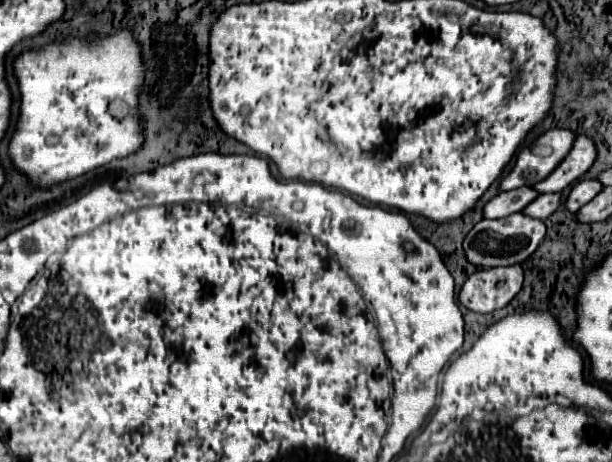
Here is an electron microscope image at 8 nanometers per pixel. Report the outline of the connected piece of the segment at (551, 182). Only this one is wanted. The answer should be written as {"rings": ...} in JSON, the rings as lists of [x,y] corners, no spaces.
{"rings":[[[578,135],[574,139],[572,149],[558,163],[558,167],[544,181],[532,185],[532,189],[536,189],[538,193],[560,193],[568,185],[572,185],[578,177],[582,177],[592,167],[594,159],[596,159],[596,147],[592,139],[588,139],[586,135]]]}

